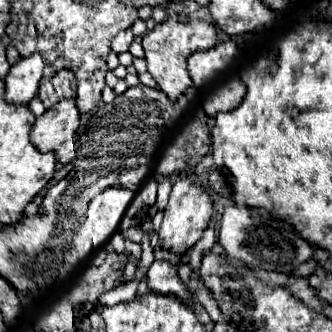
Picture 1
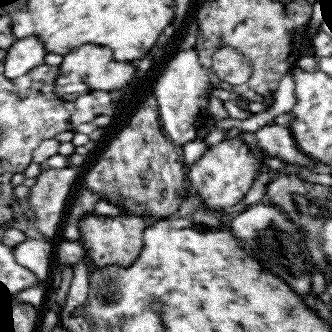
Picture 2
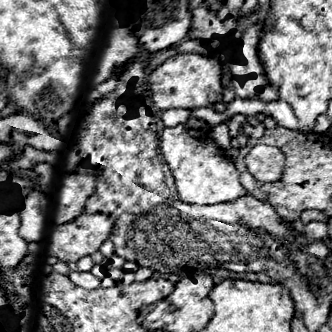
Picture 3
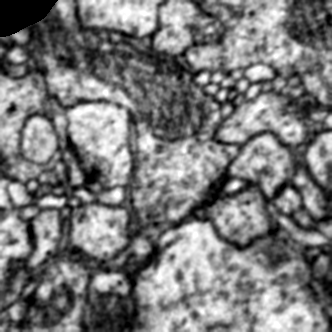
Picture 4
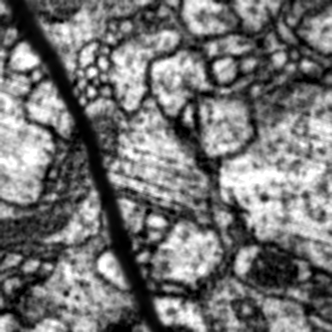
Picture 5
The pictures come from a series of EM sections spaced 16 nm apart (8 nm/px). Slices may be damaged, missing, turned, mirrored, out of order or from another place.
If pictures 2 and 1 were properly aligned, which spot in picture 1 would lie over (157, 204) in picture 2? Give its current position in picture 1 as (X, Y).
(196, 134)

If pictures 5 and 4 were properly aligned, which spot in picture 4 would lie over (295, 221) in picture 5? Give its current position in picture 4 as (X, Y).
(163, 317)

